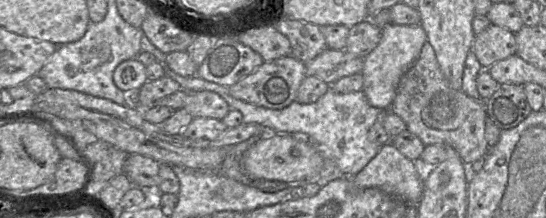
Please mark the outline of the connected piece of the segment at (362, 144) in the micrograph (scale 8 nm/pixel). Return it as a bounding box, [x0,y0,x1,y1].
[141,35,382,177]

